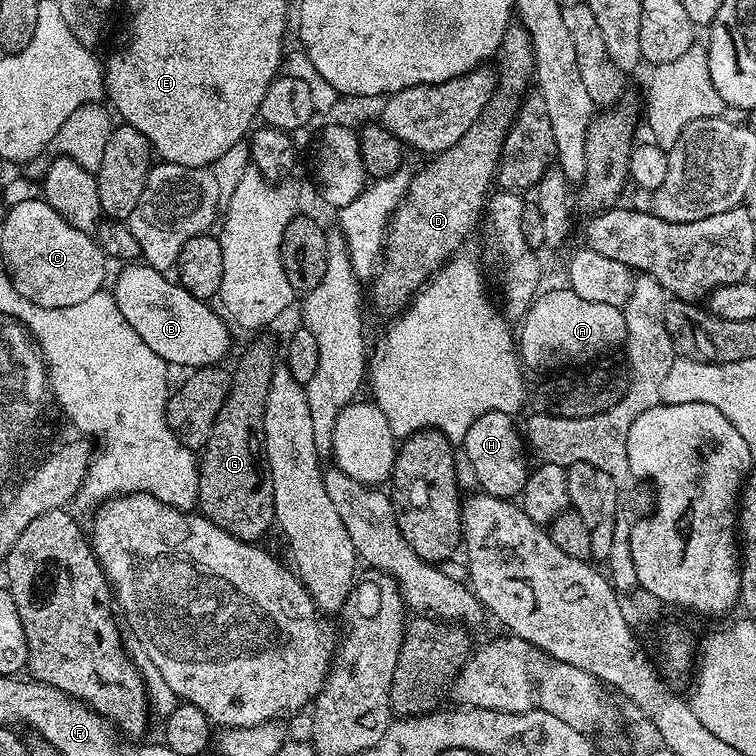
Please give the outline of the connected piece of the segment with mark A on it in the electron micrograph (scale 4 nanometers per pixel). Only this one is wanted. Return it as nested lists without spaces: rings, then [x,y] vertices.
[[[567,286],[541,291],[536,301],[530,306],[518,328],[518,355],[525,369],[533,368],[536,372],[564,370],[567,364],[584,366],[587,360],[600,356],[603,352],[612,352],[626,341],[626,318],[621,309],[605,306],[602,302],[586,302],[586,298],[578,298]]]

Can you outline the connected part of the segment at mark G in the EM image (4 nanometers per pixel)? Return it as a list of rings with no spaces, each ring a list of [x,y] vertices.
[[[256,340],[244,353],[240,356],[236,368],[231,369],[232,385],[230,386],[230,394],[226,394],[226,402],[222,402],[222,410],[218,410],[218,418],[214,418],[214,430],[210,430],[210,438],[204,443],[202,455],[198,460],[198,471],[200,473],[200,481],[198,482],[198,508],[208,519],[213,520],[218,527],[226,530],[234,538],[239,540],[247,540],[249,542],[259,541],[259,536],[264,536],[268,532],[268,527],[273,527],[276,511],[274,510],[274,486],[272,485],[272,475],[268,469],[268,459],[264,456],[264,415],[266,414],[266,402],[270,394],[270,378],[273,370],[276,369],[278,356],[272,353],[272,348],[264,340]]]

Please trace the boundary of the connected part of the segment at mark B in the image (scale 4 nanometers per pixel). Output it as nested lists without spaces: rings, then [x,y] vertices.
[[[136,262],[125,263],[121,268],[124,269],[117,274],[116,288],[114,287],[118,310],[122,310],[122,318],[126,318],[126,322],[134,326],[134,334],[138,334],[138,338],[142,338],[142,342],[146,342],[146,346],[150,346],[150,350],[158,354],[158,358],[162,358],[169,366],[177,364],[180,368],[188,368],[184,370],[216,366],[223,361],[220,359],[227,354],[228,347],[232,344],[232,336],[224,325],[225,317],[219,311],[216,313],[211,308],[211,303],[194,298],[178,282],[168,284],[169,277],[153,268]]]

